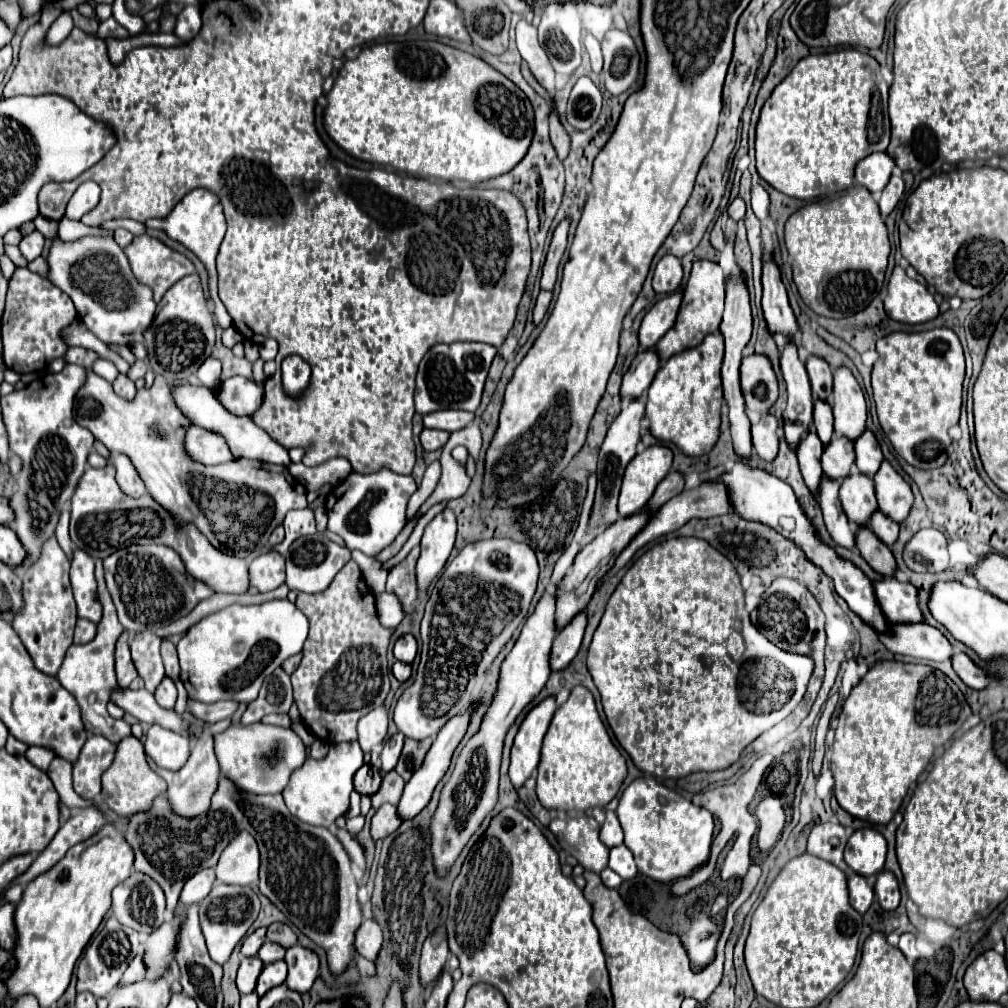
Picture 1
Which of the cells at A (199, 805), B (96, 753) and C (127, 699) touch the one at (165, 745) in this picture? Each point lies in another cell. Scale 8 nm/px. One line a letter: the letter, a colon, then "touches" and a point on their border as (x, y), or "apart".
A: touches (166, 768)
B: apart
C: touches (169, 729)

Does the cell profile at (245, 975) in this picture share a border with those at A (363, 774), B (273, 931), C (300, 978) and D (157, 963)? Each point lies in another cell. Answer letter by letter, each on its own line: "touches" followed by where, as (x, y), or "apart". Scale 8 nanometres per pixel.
A: apart
B: apart
C: apart
D: apart

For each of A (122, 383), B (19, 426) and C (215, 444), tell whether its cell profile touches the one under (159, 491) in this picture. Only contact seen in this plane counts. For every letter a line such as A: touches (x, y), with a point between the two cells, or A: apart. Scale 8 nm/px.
A: touches (122, 397)
B: touches (73, 410)
C: touches (196, 460)

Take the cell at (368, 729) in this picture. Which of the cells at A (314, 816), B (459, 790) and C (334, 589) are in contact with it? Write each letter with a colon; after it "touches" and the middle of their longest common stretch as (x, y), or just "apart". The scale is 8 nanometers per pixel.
A: touches (360, 747)
B: apart
C: touches (361, 717)

